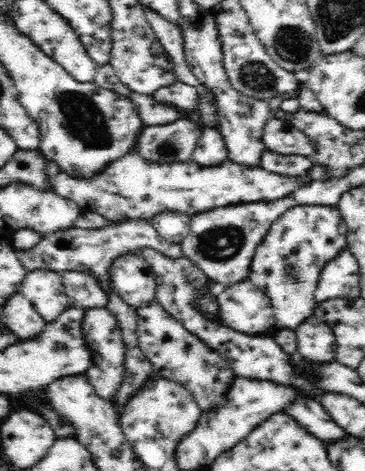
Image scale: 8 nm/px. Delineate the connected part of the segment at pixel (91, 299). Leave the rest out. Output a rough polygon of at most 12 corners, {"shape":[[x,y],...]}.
{"shape":[[62,271],[71,308],[104,308],[107,294],[89,272]]}

